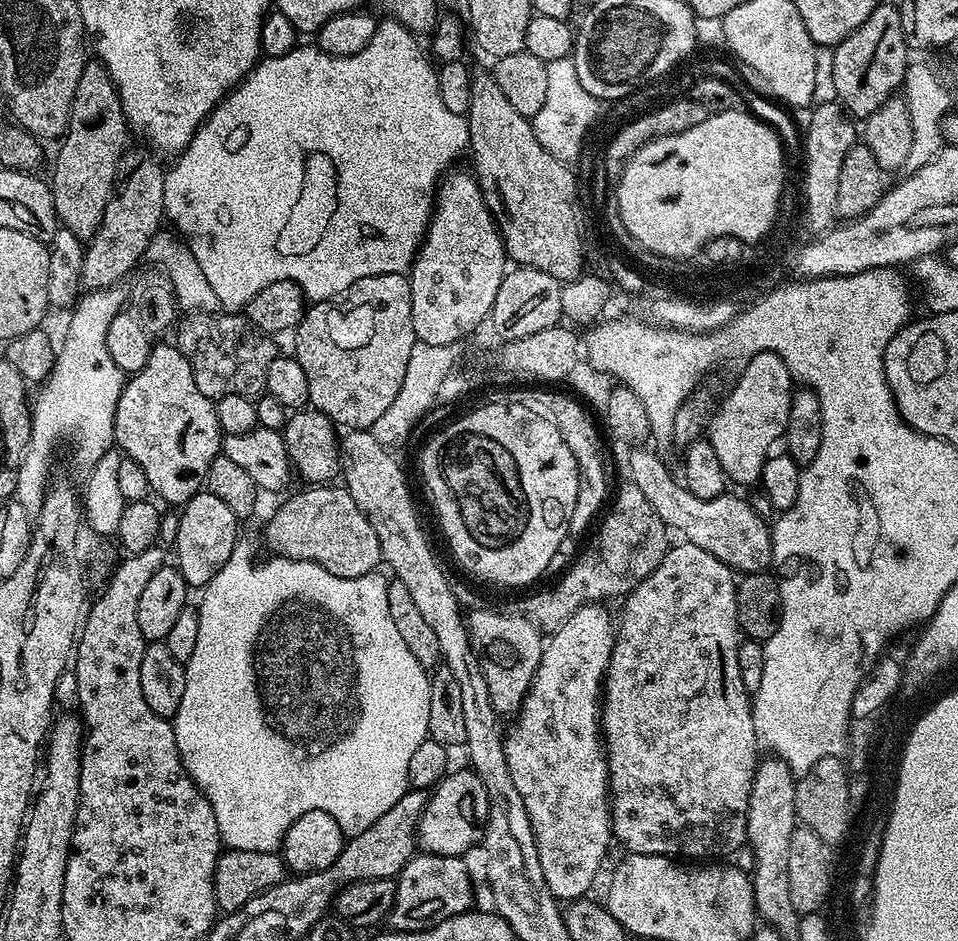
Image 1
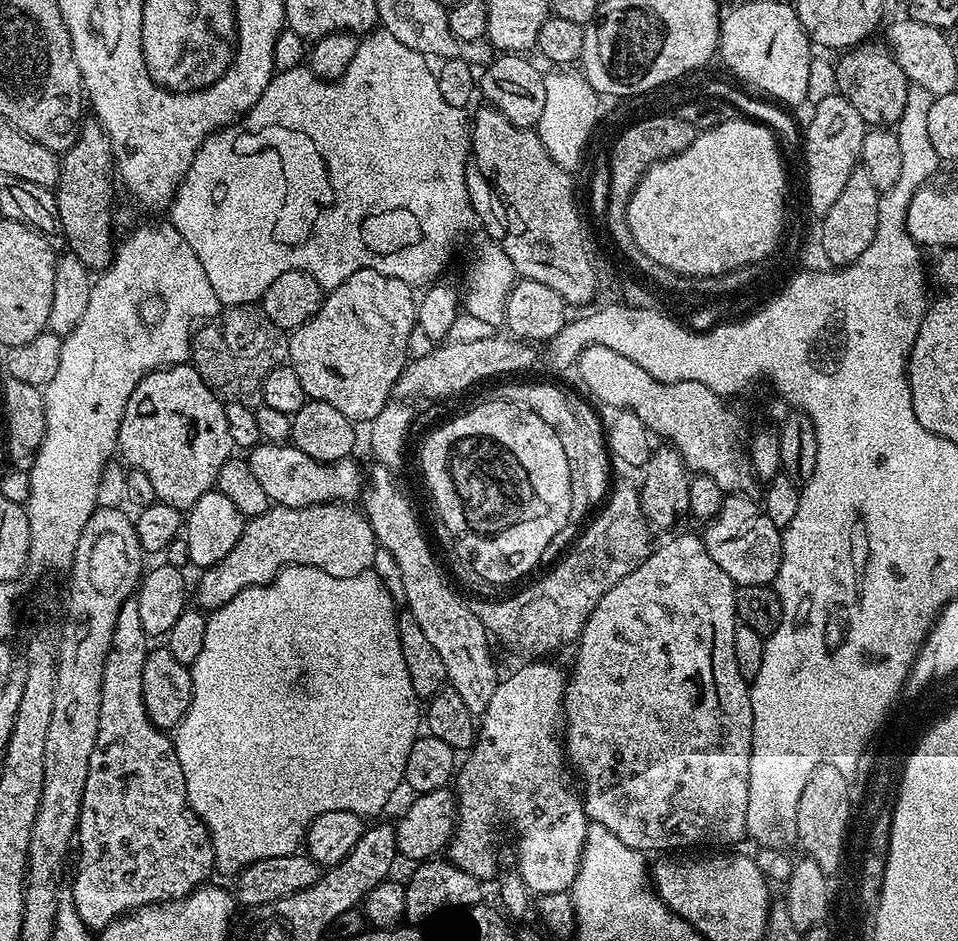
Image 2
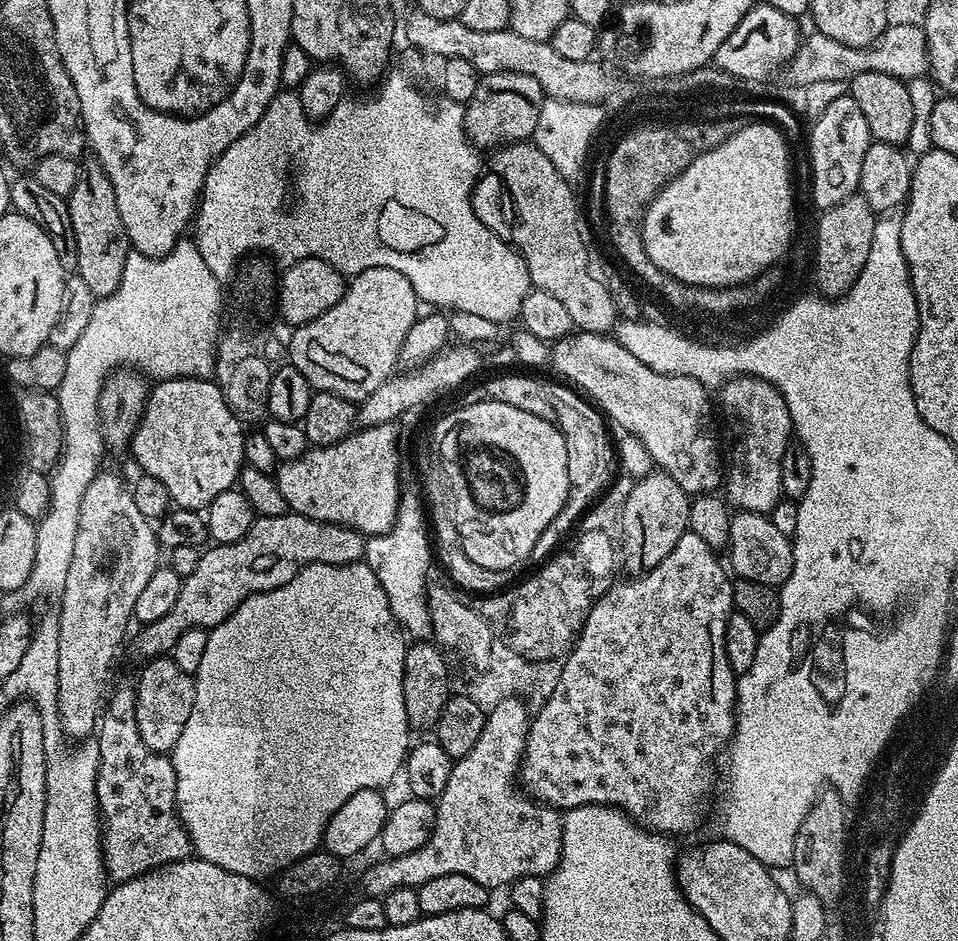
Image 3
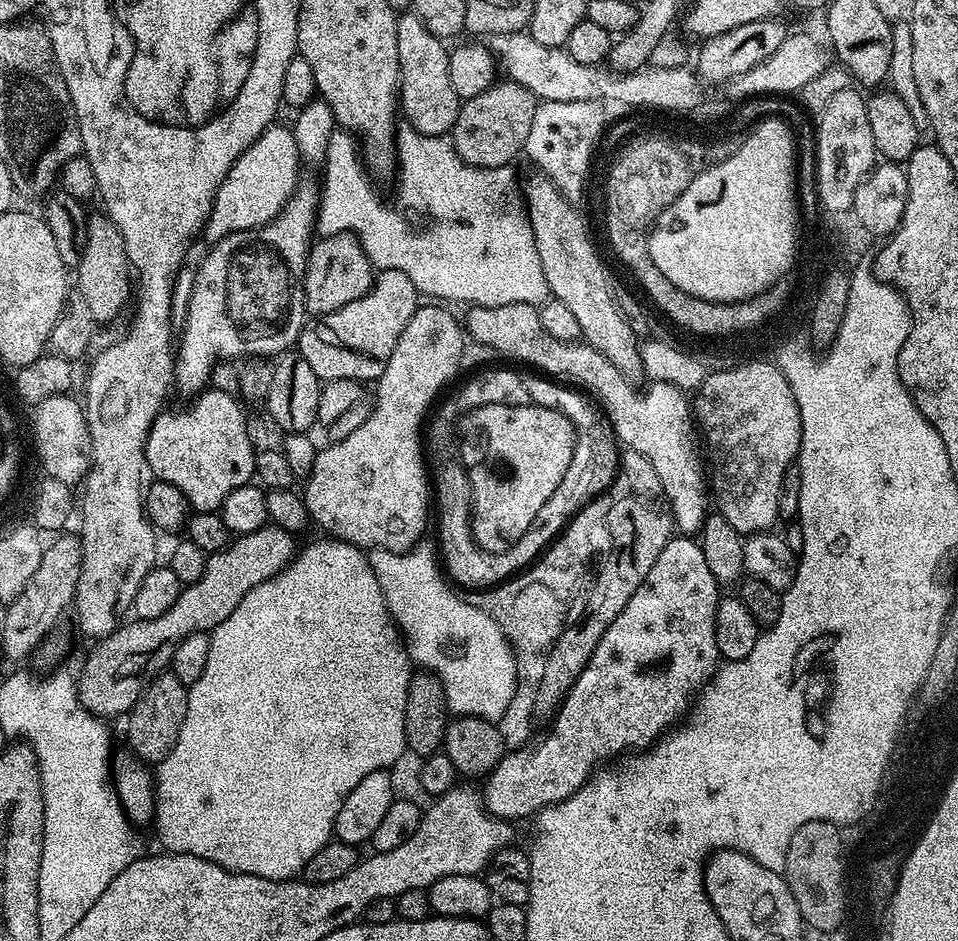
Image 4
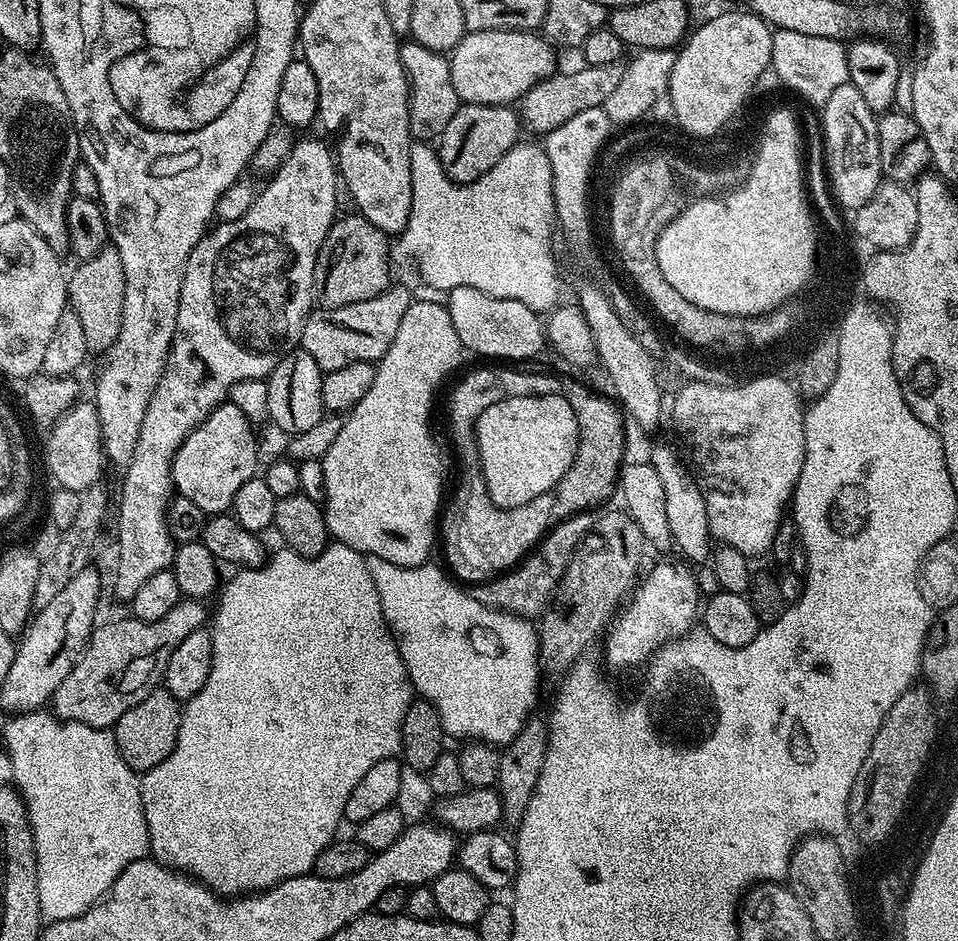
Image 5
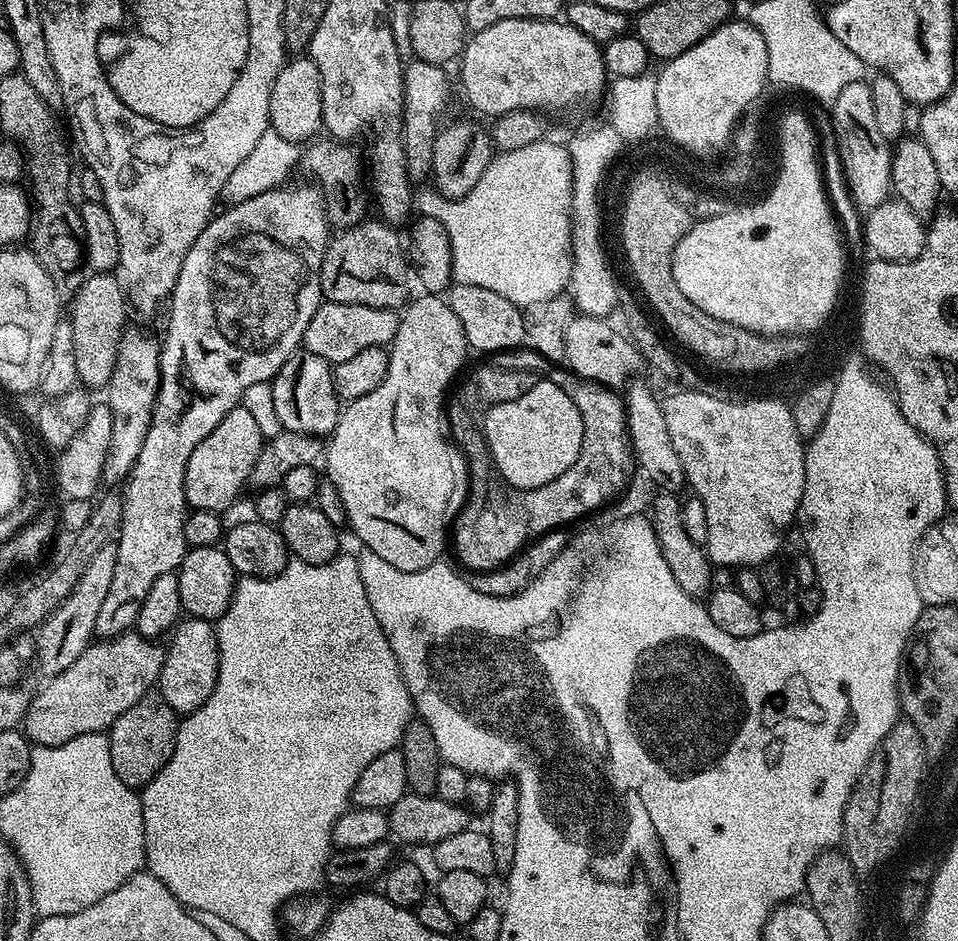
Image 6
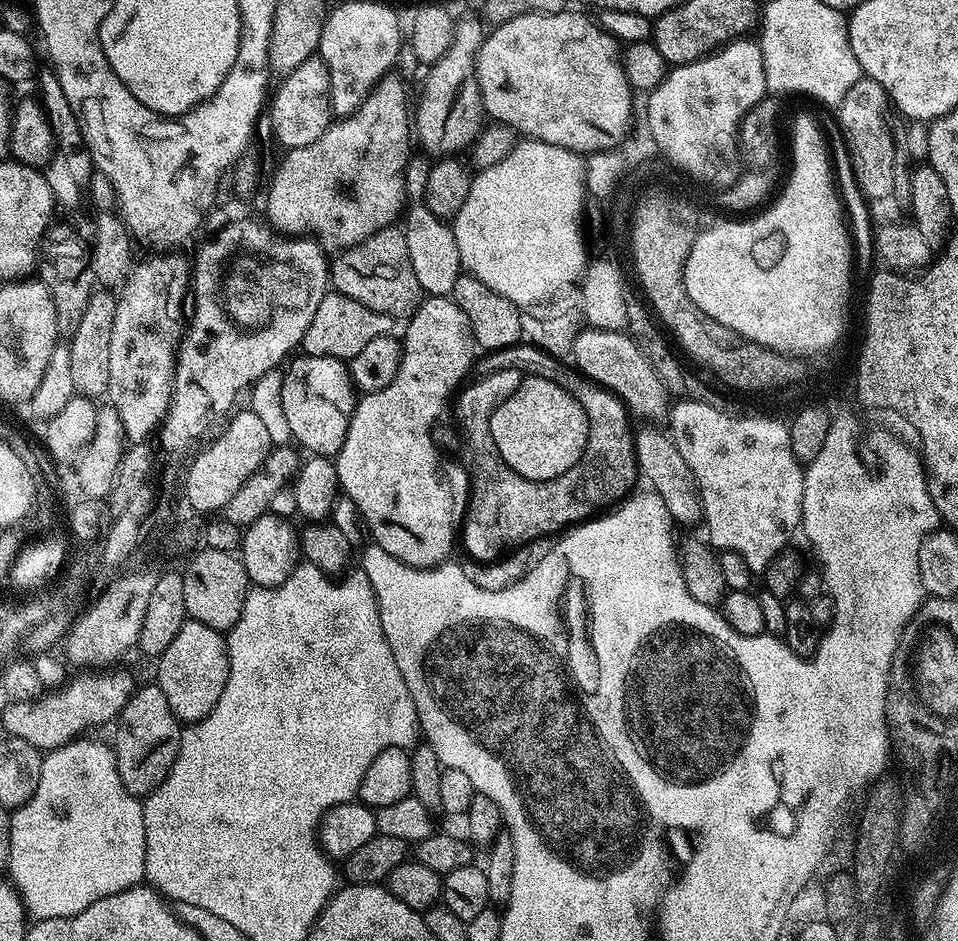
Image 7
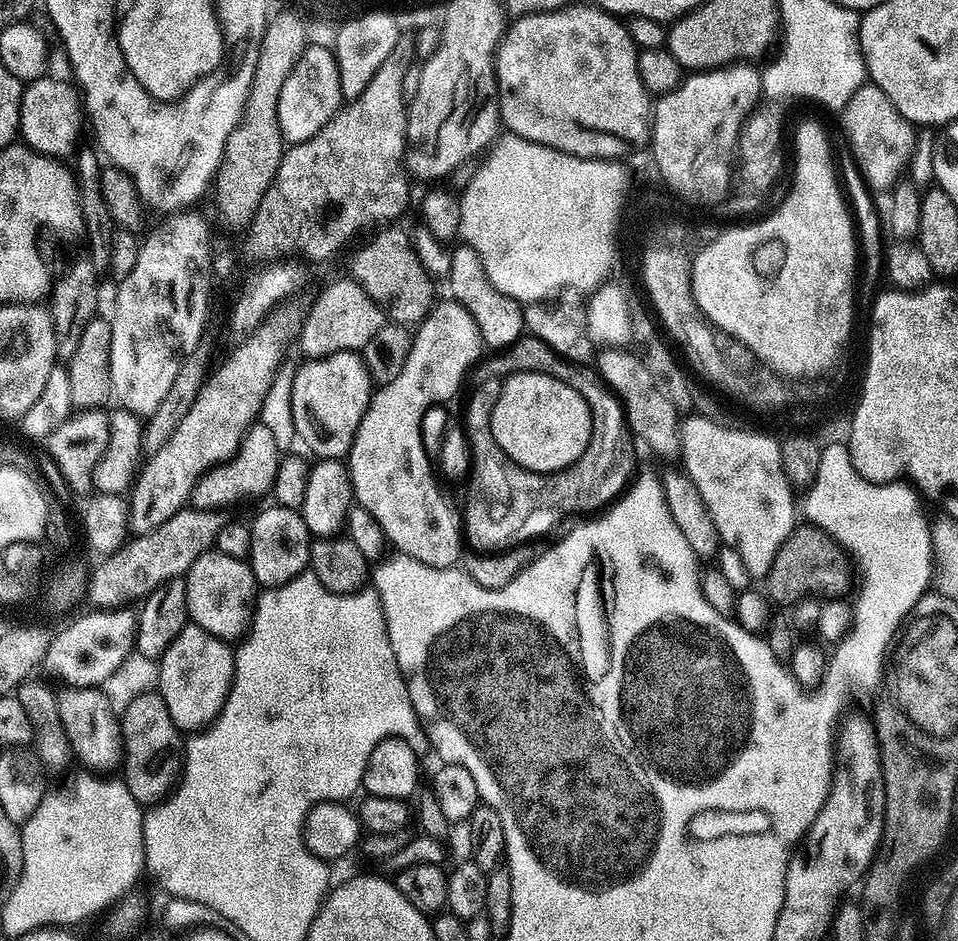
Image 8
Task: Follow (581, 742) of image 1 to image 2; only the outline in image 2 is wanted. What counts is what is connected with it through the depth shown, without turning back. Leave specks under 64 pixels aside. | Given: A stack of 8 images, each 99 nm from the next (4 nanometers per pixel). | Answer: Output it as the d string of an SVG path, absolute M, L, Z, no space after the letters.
M524 662L517 672L497 683L490 706L479 717L476 742L467 753L468 761L459 765L454 776L456 798L456 831L448 841L447 859L454 866L474 874L482 882L496 872L496 823L500 816L512 820L512 828L520 839L520 868L518 874L532 894L554 894L571 889L580 869L582 850L586 842L588 816L584 813L584 801L579 791L572 792L564 777L566 748L562 743L562 725L566 720L564 689L566 672L552 662Z

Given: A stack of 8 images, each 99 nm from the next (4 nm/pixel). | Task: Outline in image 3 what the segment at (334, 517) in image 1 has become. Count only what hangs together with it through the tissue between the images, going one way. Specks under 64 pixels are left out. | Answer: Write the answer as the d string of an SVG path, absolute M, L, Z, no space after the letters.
M289 510L282 516L256 516L250 530L238 542L213 543L198 558L194 574L183 577L174 610L158 622L141 627L136 648L149 657L171 653L174 642L191 628L214 629L238 610L246 598L286 586L307 564L355 564L364 559L363 532L298 516Z

